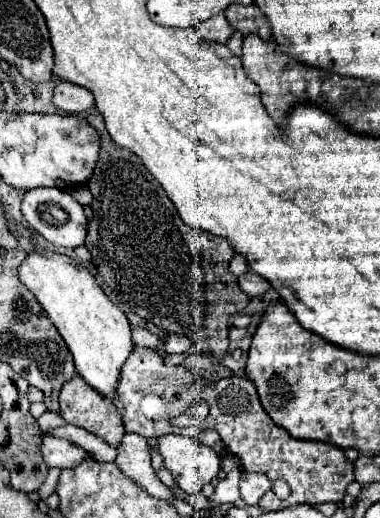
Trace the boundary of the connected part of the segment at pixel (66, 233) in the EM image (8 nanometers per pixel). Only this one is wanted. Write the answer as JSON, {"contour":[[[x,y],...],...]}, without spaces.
{"contour":[[[34,188],[28,190],[22,200],[22,214],[28,220],[30,228],[40,232],[48,242],[62,248],[78,248],[84,244],[88,232],[88,220],[84,216],[84,208],[72,198],[68,190],[60,188]]]}

